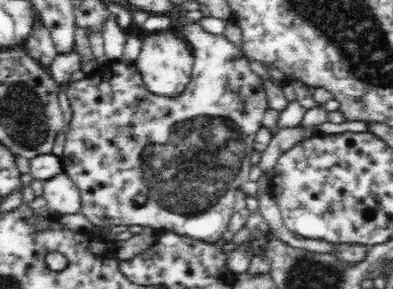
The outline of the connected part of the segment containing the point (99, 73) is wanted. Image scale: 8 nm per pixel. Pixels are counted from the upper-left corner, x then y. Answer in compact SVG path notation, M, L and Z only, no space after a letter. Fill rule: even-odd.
M199 25L185 26L183 28L185 40L189 42L194 57L194 66L190 83L180 90L176 95L161 95L151 92L146 88L142 75L135 64L135 60L116 59L105 66L97 66L93 72L87 74L85 78L77 82L67 82L65 86L66 95L71 103L71 122L63 142L63 152L61 152L60 161L63 173L69 176L74 184L79 188L80 194L80 212L82 212L91 222L91 224L100 227L110 227L112 225L133 225L138 224L146 229L153 228L159 230L173 231L177 234L188 237L193 241L201 241L207 244L221 243L225 236L234 215L233 212L233 192L230 190L229 182L235 176L227 176L229 170L234 171L237 166L243 148L247 151L254 150L255 134L259 125L262 123L265 108L267 108L267 97L263 90L261 78L252 72L244 54L227 41L223 35L214 36L205 31Z

